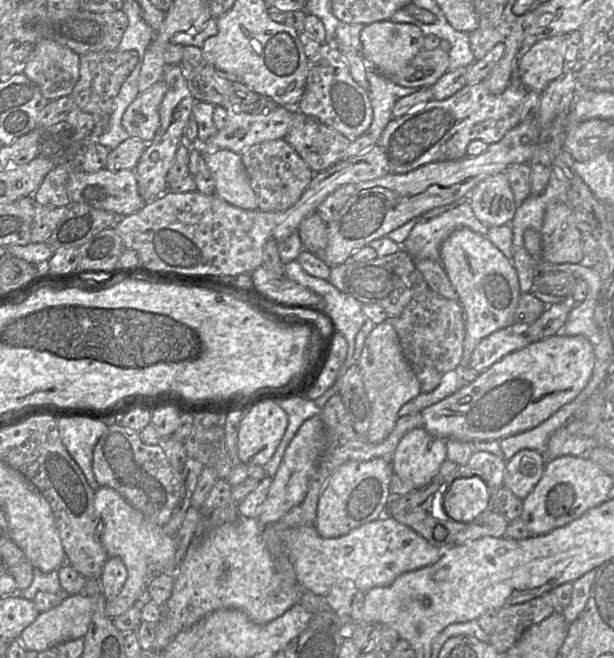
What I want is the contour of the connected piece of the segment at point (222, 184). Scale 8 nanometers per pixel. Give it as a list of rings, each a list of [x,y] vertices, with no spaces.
[[[219,150],[205,155],[205,161],[215,179],[217,196],[241,209],[258,209],[256,195],[241,154]]]

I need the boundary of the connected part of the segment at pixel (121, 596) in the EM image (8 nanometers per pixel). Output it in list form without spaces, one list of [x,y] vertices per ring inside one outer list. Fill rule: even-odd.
[[[100,486],[94,492],[94,509],[99,518],[100,540],[109,557],[119,557],[127,570],[127,579],[118,595],[106,602],[106,613],[113,619],[126,612],[135,603],[146,598],[146,588],[149,580],[162,572],[173,572],[176,565],[176,542],[174,537],[168,536],[163,526],[149,520],[144,514],[133,508],[115,489]]]

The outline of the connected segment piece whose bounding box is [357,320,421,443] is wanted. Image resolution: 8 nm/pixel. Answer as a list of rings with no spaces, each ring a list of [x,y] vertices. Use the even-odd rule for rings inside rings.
[[[391,320],[376,325],[370,332],[357,364],[361,370],[371,407],[371,422],[365,437],[370,443],[380,443],[395,427],[400,408],[421,393],[420,383],[403,354]]]

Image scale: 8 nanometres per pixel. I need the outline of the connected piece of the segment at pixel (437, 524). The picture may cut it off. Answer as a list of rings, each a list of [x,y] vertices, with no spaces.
[[[468,466],[460,467],[450,476],[438,478],[436,476],[432,482],[423,489],[416,489],[406,495],[392,497],[387,513],[398,522],[410,527],[431,545],[440,549],[446,549],[455,544],[455,538],[458,532],[466,528],[468,523],[457,522],[451,519],[445,512],[443,507],[443,498],[452,482],[459,477],[473,476],[473,472]]]

